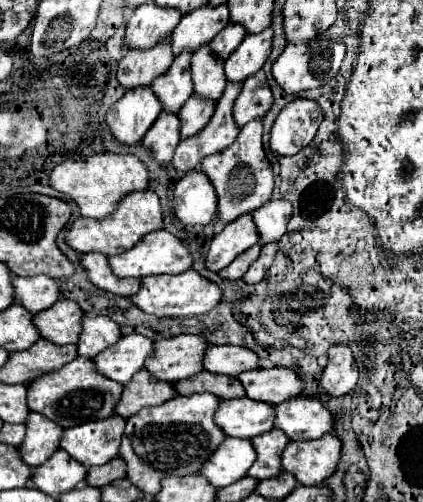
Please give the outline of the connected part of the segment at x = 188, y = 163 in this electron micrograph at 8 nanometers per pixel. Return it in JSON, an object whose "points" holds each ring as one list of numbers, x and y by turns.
{"points":[[226,83,224,95,220,97,220,103,216,105,212,119,208,121,208,127,192,135,192,139,182,139,178,143,172,159,178,177,182,177,190,169,196,169,202,157,218,153,236,141,240,127,236,127,232,107,240,93,240,85,242,83]]}

